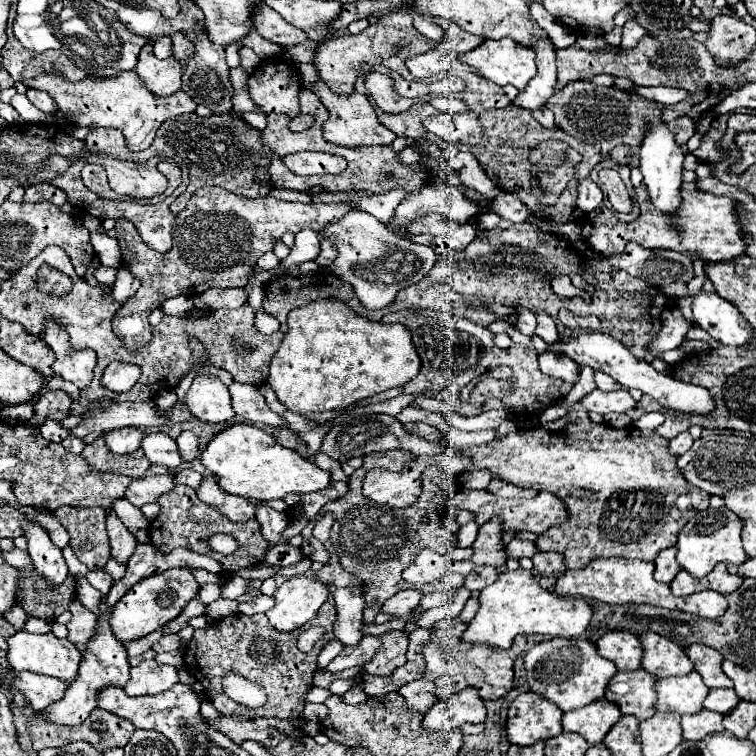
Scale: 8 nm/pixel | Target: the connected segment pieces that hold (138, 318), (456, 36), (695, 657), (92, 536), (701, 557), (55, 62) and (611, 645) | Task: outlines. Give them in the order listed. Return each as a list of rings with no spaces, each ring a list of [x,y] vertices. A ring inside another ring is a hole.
[[[213,187],[209,191],[199,191],[195,193],[187,207],[181,211],[181,217],[177,217],[177,225],[175,225],[175,235],[173,235],[173,249],[167,253],[157,253],[153,249],[149,249],[141,237],[137,227],[131,221],[119,219],[117,221],[117,231],[119,231],[119,245],[121,245],[121,253],[123,253],[123,267],[129,269],[139,281],[141,281],[141,289],[133,295],[133,299],[125,301],[123,307],[115,313],[113,317],[113,331],[115,335],[125,343],[127,349],[139,349],[141,345],[145,345],[145,341],[149,341],[151,337],[151,325],[147,325],[147,315],[161,305],[165,299],[169,297],[177,297],[177,295],[199,295],[211,287],[245,287],[247,283],[247,275],[255,269],[257,259],[273,249],[273,243],[277,239],[281,239],[281,235],[285,231],[293,231],[299,233],[301,229],[315,229],[317,233],[321,233],[321,229],[325,225],[329,225],[331,221],[339,221],[341,213],[351,211],[353,207],[349,207],[347,203],[333,203],[333,205],[325,205],[325,203],[313,203],[313,205],[305,205],[305,203],[287,203],[287,201],[279,201],[275,197],[237,197],[221,187]]]
[[[435,21],[437,25],[441,25],[441,29],[445,31],[445,39],[441,41],[439,47],[427,51],[427,53],[421,53],[417,57],[409,57],[407,59],[407,69],[409,73],[415,77],[415,79],[427,79],[427,77],[433,77],[433,75],[439,75],[439,73],[449,73],[449,71],[471,71],[471,73],[477,73],[473,71],[469,65],[461,63],[461,55],[479,47],[485,39],[483,37],[477,37],[477,35],[471,35],[471,33],[465,33],[463,29],[457,29],[457,25],[449,25],[449,21]]]
[[[689,645],[685,647],[685,655],[691,659],[695,671],[703,677],[703,683],[713,689],[713,687],[733,687],[733,681],[725,677],[721,671],[723,657],[715,649],[707,645]]]
[[[55,509],[57,519],[67,527],[71,545],[89,571],[103,569],[109,561],[109,537],[105,529],[105,509]]]
[[[727,507],[705,509],[697,513],[679,533],[679,541],[677,541],[679,565],[693,577],[705,577],[713,571],[717,563],[733,563],[733,565],[745,563],[749,555],[745,553],[741,543],[741,529],[743,529],[741,519]]]
[[[9,19],[9,27],[7,27],[9,39],[1,51],[1,57],[3,57],[5,71],[13,79],[29,79],[29,77],[37,77],[43,73],[59,73],[59,71],[63,71],[69,81],[83,79],[85,73],[81,73],[81,69],[77,69],[75,63],[69,61],[65,55],[59,55],[59,51],[33,53],[25,49],[21,41],[17,41],[17,37],[13,35],[11,23],[13,19]]]
[[[611,631],[597,641],[597,653],[615,663],[617,671],[635,671],[641,667],[641,643],[633,633]]]

